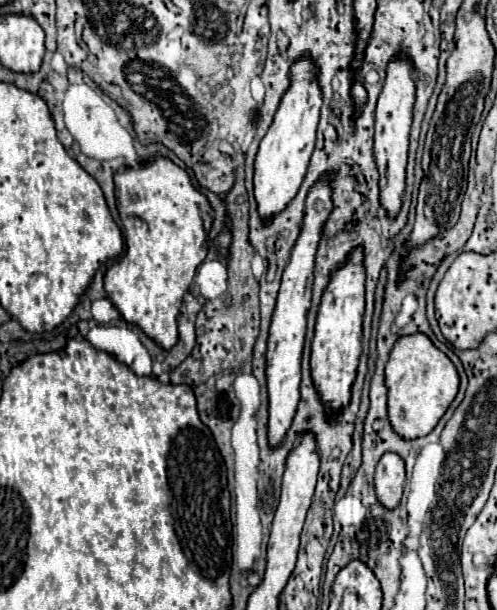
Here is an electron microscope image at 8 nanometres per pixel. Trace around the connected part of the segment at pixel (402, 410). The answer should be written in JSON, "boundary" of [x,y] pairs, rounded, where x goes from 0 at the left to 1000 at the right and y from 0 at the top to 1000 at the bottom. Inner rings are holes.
{"boundary":[[[851,546],[803,552],[775,602],[779,674],[791,707],[807,720],[855,716],[875,703],[924,641],[924,615],[907,589]]]}

